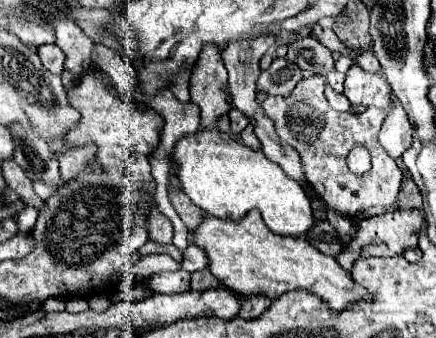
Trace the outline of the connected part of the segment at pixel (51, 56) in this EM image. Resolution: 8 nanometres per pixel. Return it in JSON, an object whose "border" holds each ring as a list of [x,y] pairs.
{"border":[[[50,43],[50,45],[40,45],[40,47],[38,47],[38,57],[42,59],[42,65],[44,65],[50,73],[56,73],[56,75],[62,73],[66,55],[64,55],[54,43]]]}

